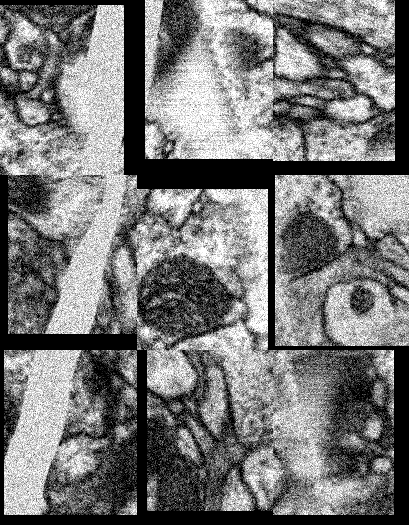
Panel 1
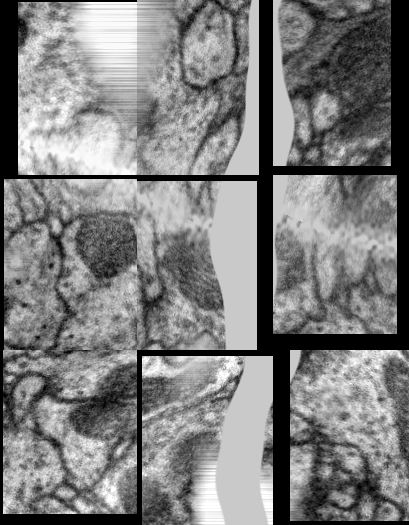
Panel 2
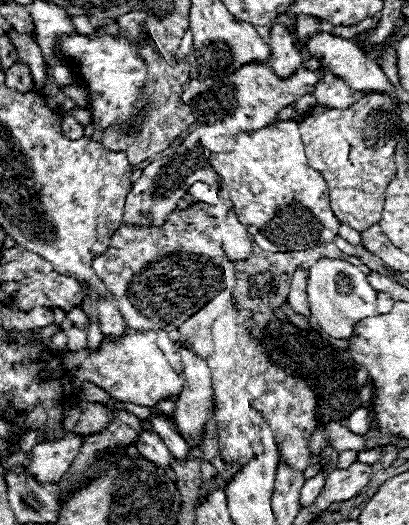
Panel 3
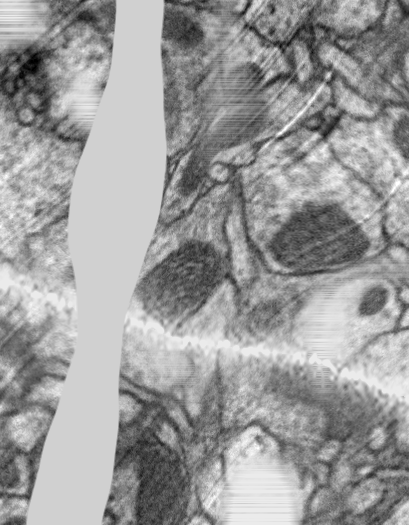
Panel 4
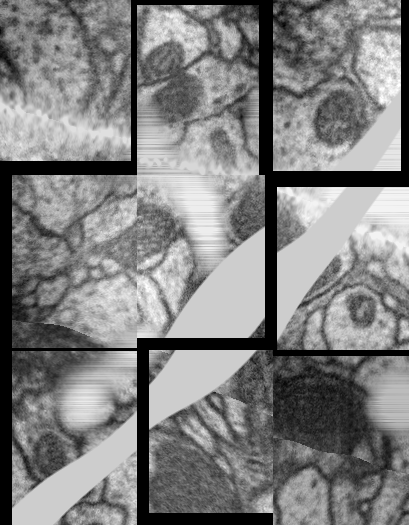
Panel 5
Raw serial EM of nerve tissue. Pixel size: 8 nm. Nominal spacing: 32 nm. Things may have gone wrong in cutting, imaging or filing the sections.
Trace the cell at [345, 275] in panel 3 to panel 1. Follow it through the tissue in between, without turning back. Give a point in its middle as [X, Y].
[356, 312]

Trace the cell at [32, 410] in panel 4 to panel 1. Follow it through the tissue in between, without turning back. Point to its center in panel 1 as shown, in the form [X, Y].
[67, 462]

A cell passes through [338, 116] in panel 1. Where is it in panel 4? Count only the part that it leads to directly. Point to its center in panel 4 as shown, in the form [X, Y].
[346, 98]

